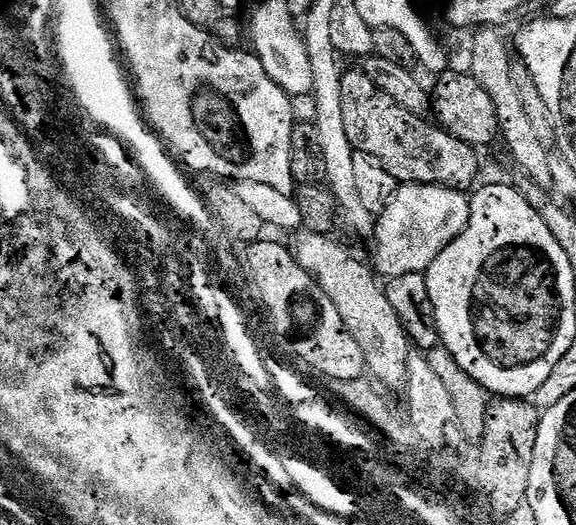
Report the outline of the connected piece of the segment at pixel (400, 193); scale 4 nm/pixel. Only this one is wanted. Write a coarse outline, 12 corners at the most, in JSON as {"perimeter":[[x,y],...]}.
{"perimeter":[[406,183],[376,216],[376,274],[424,273],[463,233],[470,196]]}

